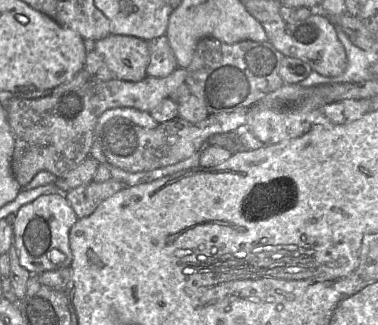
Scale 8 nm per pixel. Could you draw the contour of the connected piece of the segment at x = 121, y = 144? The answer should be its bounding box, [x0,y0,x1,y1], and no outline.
[102,110,248,172]

